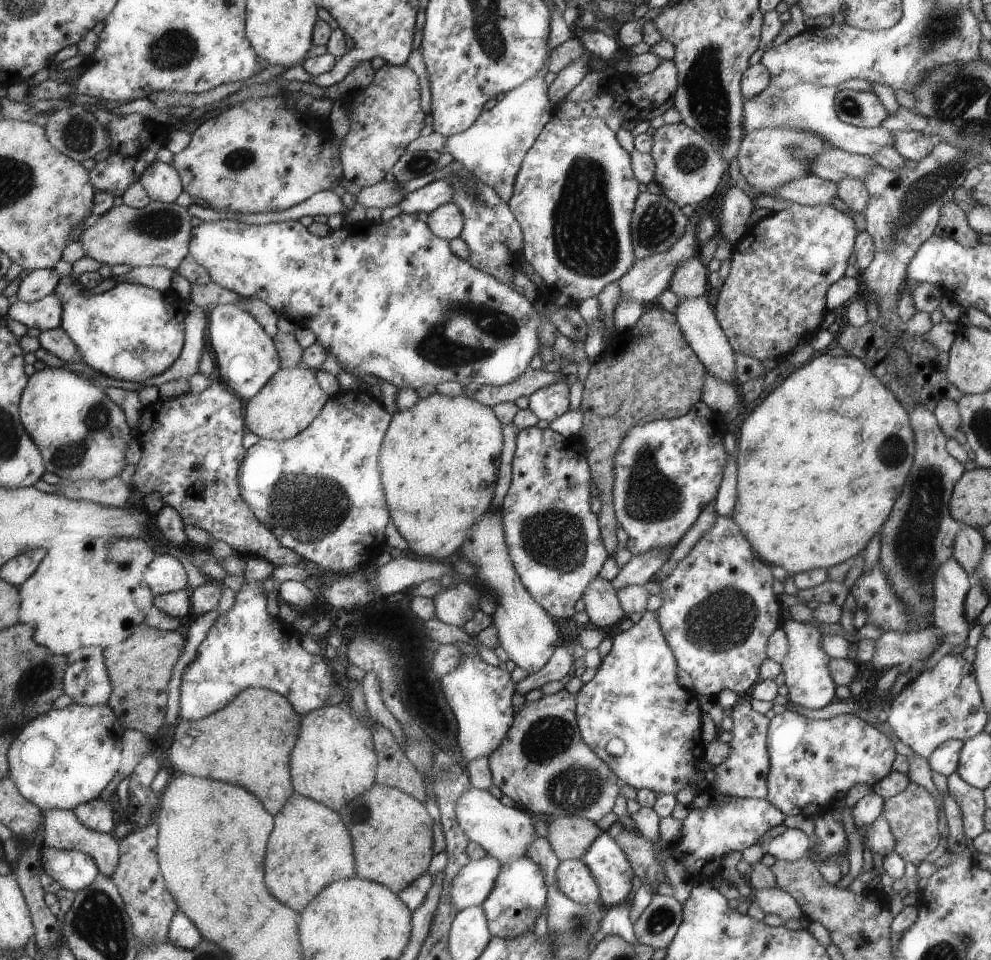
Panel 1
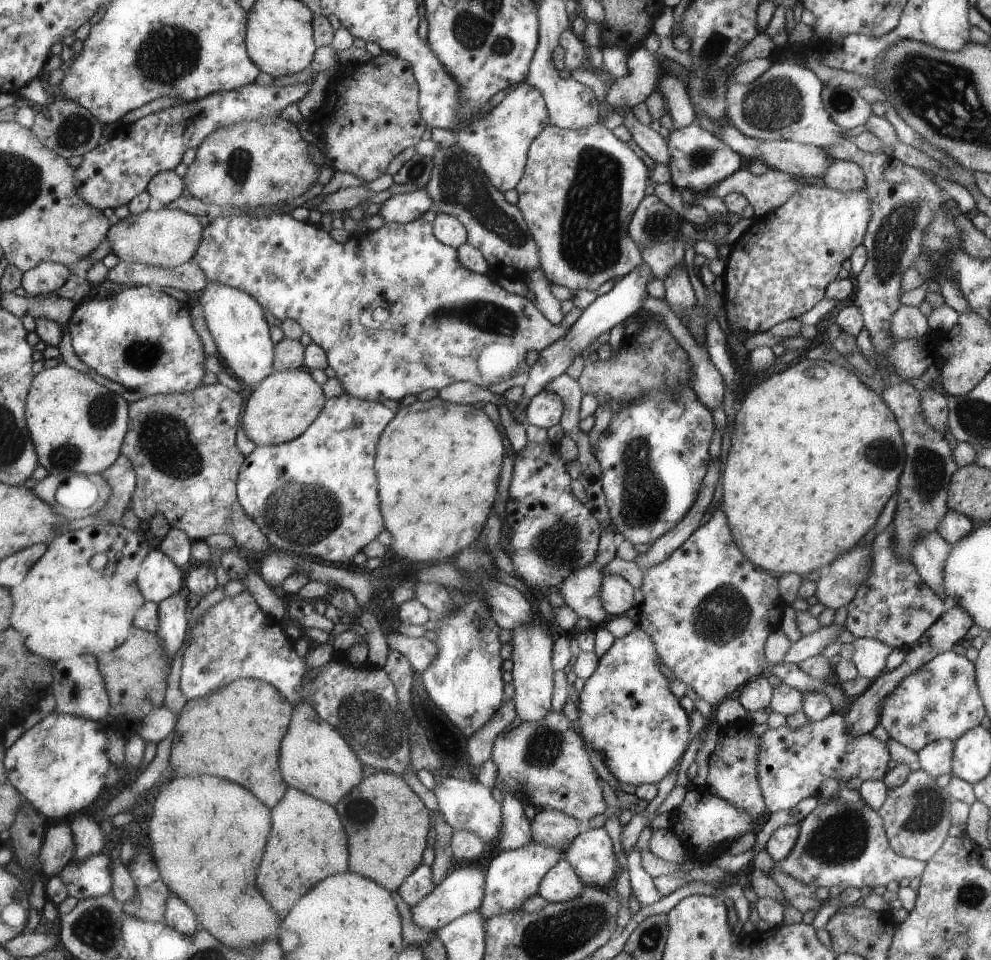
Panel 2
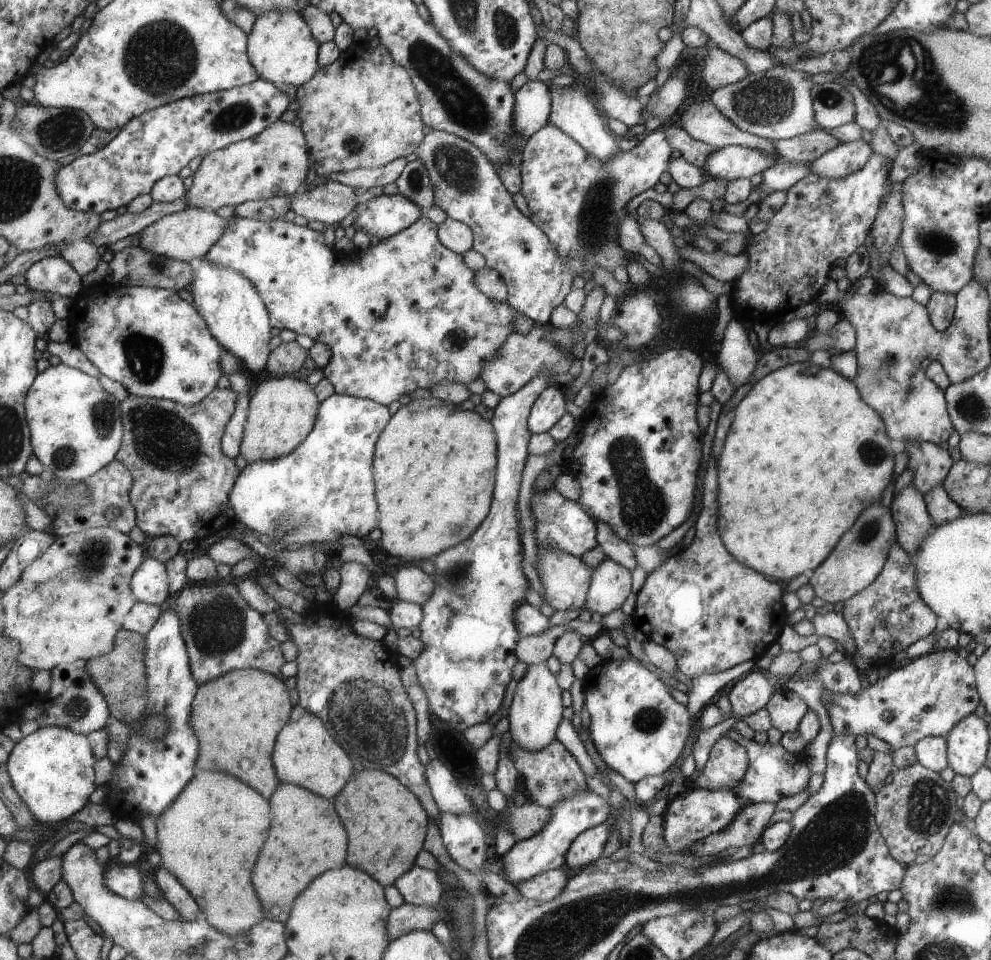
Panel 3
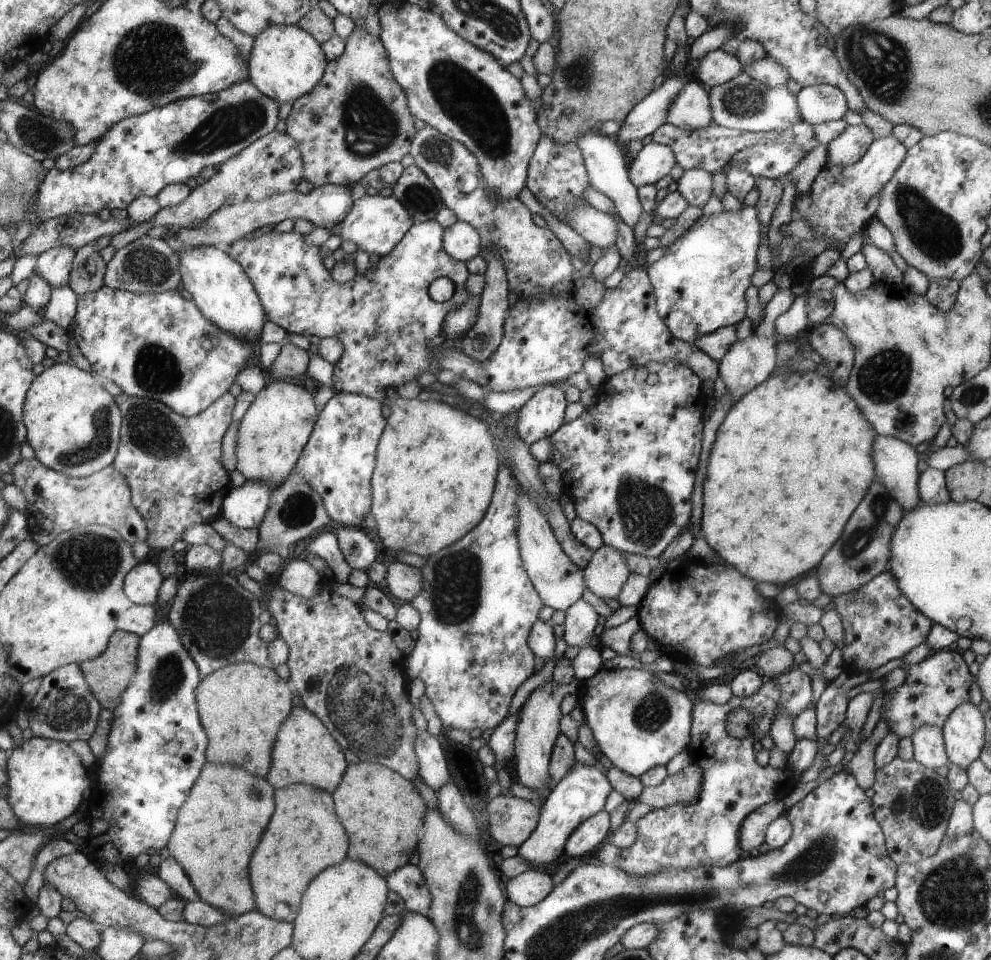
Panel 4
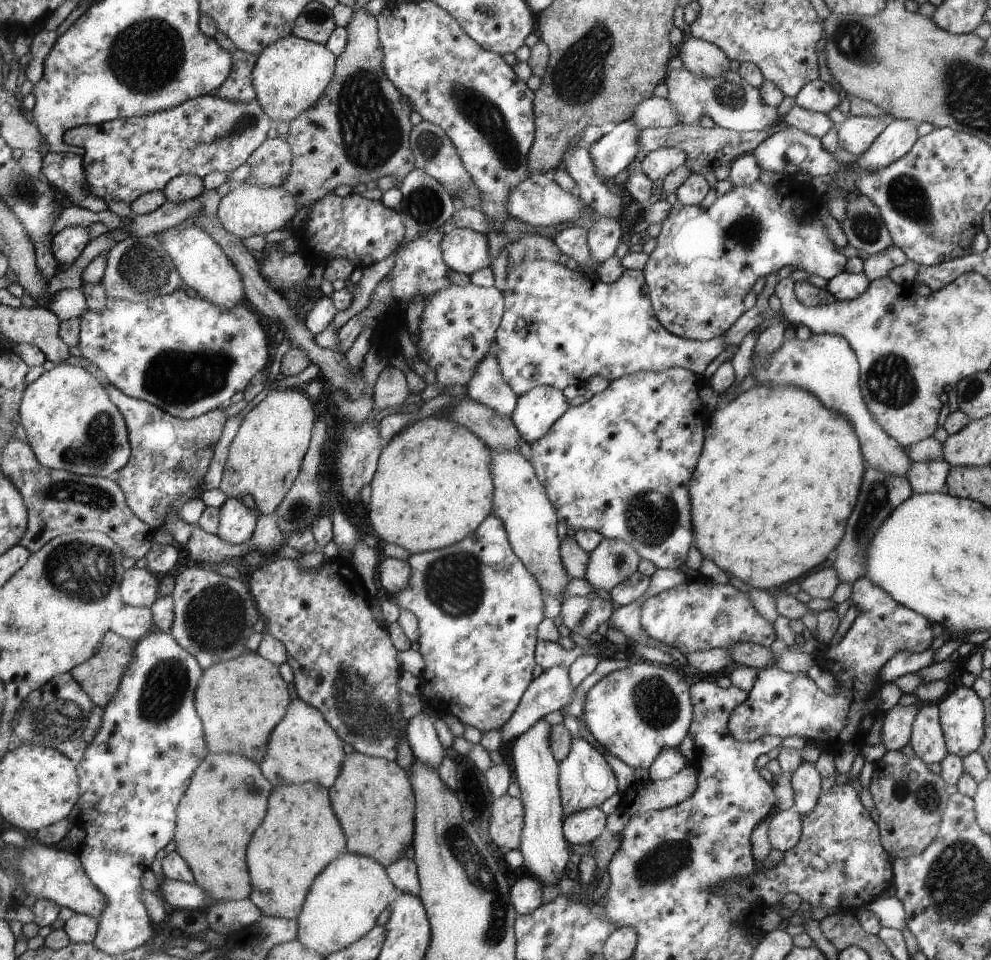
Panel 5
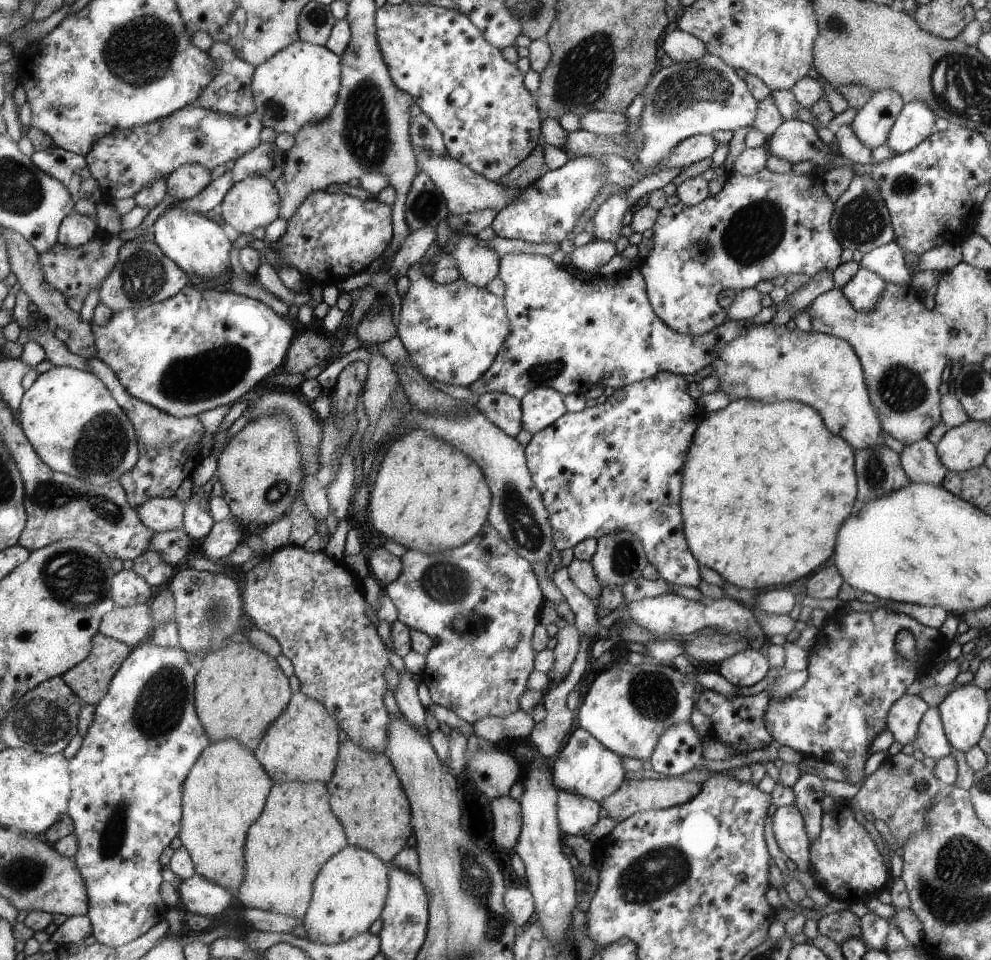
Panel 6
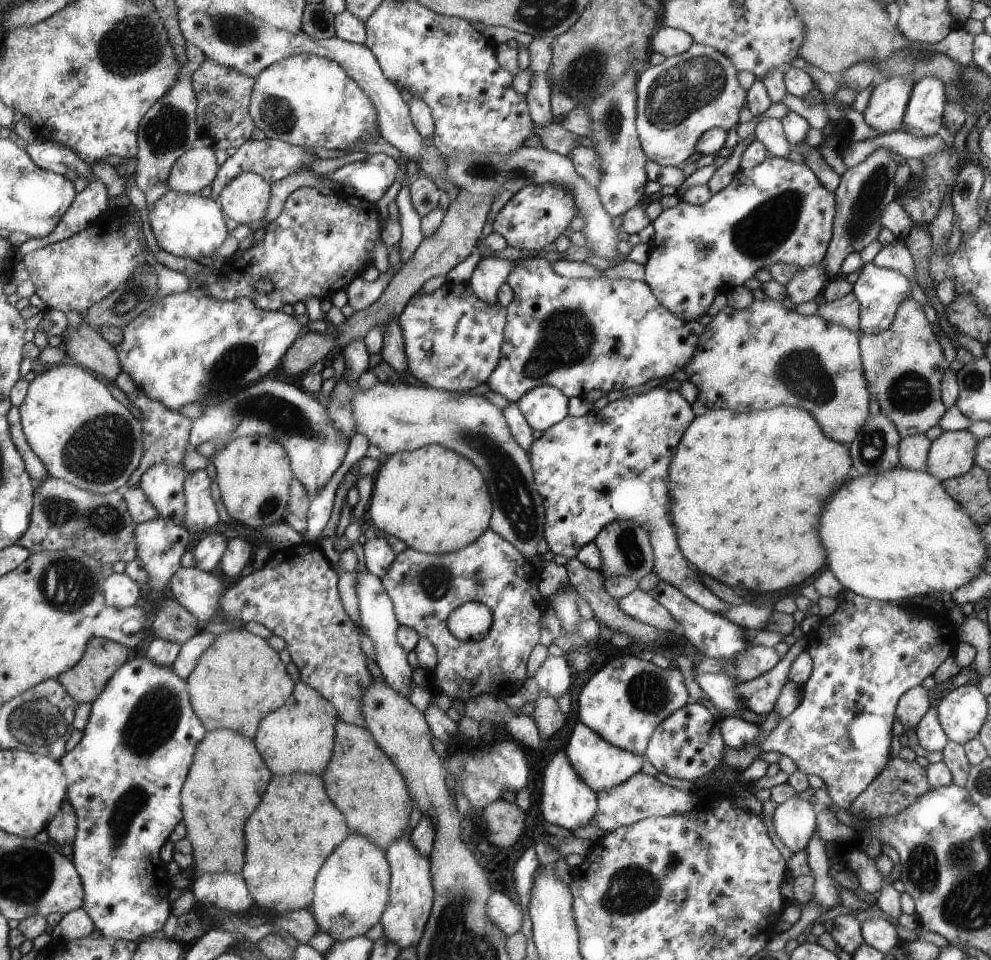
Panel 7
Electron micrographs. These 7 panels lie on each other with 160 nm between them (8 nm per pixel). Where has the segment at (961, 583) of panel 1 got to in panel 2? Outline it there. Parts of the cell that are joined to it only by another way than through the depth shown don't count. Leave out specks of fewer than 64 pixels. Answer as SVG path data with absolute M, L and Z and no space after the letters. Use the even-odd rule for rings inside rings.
M927 532L921 540L913 544L910 561L929 588L944 600L946 599L943 597L944 589L941 588L941 568L944 568L944 561L948 555L948 542L937 532Z

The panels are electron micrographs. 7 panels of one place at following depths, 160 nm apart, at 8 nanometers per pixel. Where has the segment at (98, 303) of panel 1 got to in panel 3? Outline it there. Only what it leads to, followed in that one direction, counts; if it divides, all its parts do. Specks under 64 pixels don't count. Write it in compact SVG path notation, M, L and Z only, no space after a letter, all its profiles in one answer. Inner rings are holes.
M103 282L85 289L76 299L76 307L71 320L73 321L75 336L79 339L76 344L77 348L99 369L101 374L120 383L130 395L173 400L173 402L179 402L183 406L194 406L195 404L200 404L215 392L219 378L225 375L223 370L221 370L221 366L219 366L219 356L221 351L226 349L213 336L212 330L209 329L207 322L194 304L189 304L187 300L181 300L181 296L173 290L153 287L127 287L122 285L118 287L117 285L110 285L107 282Z

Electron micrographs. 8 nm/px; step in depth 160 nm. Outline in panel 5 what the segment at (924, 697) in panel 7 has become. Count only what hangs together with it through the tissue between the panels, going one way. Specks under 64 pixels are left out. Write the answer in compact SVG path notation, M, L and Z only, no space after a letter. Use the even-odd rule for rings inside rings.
M918 704L910 706L894 705L882 717L880 744L886 751L900 750L909 742L911 724L918 711Z

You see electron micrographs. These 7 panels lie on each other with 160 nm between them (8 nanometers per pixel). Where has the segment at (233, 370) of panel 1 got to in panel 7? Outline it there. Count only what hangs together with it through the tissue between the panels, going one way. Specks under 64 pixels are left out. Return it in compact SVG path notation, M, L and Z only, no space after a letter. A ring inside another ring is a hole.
M170 190L153 205L149 205L148 222L159 247L183 259L196 261L211 258L229 238L227 220L221 204L209 196L204 198L199 193Z

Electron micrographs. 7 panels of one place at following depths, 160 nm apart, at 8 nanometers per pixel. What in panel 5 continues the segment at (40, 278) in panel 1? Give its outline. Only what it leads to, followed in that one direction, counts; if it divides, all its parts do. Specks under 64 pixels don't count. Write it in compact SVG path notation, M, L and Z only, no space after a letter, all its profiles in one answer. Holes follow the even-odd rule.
M71 226L61 230L54 236L53 252L61 267L69 267L77 262L77 258L83 254L83 250L89 244L88 228Z

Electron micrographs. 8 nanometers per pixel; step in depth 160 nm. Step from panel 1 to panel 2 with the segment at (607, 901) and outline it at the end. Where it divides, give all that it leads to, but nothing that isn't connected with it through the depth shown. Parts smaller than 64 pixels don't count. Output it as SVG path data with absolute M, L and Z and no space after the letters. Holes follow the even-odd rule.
M584 827L569 844L562 859L573 868L583 885L607 886L615 878L615 850L603 828Z

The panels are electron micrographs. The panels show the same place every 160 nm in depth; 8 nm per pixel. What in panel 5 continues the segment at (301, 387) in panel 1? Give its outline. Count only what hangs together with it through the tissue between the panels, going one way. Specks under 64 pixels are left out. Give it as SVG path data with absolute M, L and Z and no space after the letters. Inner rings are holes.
M302 389L273 390L242 420L230 447L229 459L220 490L227 498L253 497L262 515L277 511L303 470L313 430L317 423L317 404Z

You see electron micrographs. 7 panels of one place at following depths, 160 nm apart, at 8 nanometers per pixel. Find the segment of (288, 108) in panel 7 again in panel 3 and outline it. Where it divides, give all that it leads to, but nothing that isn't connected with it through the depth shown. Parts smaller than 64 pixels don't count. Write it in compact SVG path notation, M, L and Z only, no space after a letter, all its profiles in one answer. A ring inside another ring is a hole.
M267 12L255 22L253 32L248 34L248 54L253 67L260 74L259 79L267 80L280 88L291 85L297 89L307 84L320 71L321 44L313 35L311 26L305 21L303 13L299 12Z

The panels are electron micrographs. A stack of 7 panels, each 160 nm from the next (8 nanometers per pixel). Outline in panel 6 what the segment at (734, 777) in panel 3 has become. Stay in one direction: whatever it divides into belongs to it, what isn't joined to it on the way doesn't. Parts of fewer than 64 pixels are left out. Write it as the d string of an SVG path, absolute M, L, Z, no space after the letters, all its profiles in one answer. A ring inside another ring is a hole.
M666 777L662 779L625 779L620 787L607 798L601 799L600 808L606 810L606 816L613 818L617 822L627 819L628 816L647 809L664 809L673 805L687 803L700 792L700 784L677 779L676 777Z

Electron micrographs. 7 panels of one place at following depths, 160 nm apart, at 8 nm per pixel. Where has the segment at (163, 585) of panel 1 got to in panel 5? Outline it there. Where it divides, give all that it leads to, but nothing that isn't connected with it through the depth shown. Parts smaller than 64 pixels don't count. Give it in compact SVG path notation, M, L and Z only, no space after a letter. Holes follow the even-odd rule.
M145 568L126 570L120 589L124 604L152 608L160 599L160 582L160 578Z

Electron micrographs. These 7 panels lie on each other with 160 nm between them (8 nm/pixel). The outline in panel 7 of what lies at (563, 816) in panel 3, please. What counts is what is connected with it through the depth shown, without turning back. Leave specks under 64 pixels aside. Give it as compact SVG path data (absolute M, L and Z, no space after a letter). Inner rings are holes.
M577 722L565 747L565 754L572 767L579 774L579 778L594 793L599 791L607 791L618 784L625 782L632 774L639 771L641 762L644 760L637 754L627 752L625 749L617 748L609 744L605 739L601 738L593 729L587 728L583 723Z

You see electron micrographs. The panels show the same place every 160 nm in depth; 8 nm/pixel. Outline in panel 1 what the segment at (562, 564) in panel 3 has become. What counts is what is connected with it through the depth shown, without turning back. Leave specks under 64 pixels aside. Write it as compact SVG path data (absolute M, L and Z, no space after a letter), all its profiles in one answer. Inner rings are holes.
M599 576L585 588L581 600L585 606L583 610L589 618L588 625L592 627L605 628L624 619L624 610L617 601L616 590L610 582Z

